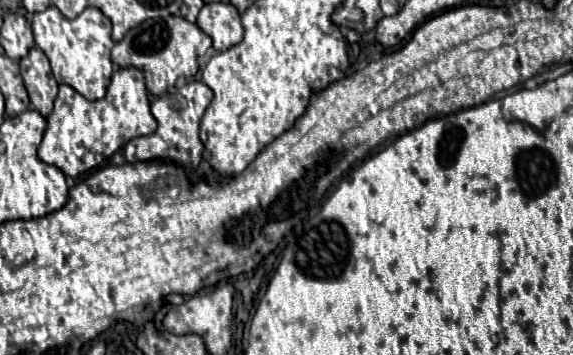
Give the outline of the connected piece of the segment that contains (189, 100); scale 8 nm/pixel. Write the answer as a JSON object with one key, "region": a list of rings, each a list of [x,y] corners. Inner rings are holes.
{"region":[[[189,81],[183,87],[177,87],[177,91],[167,91],[165,95],[159,95],[151,103],[151,115],[157,121],[157,131],[153,135],[137,137],[127,143],[127,161],[151,161],[151,159],[165,159],[173,161],[177,165],[183,165],[189,173],[193,173],[204,152],[204,145],[199,139],[199,121],[213,99],[213,91],[201,83],[201,81]]]}

